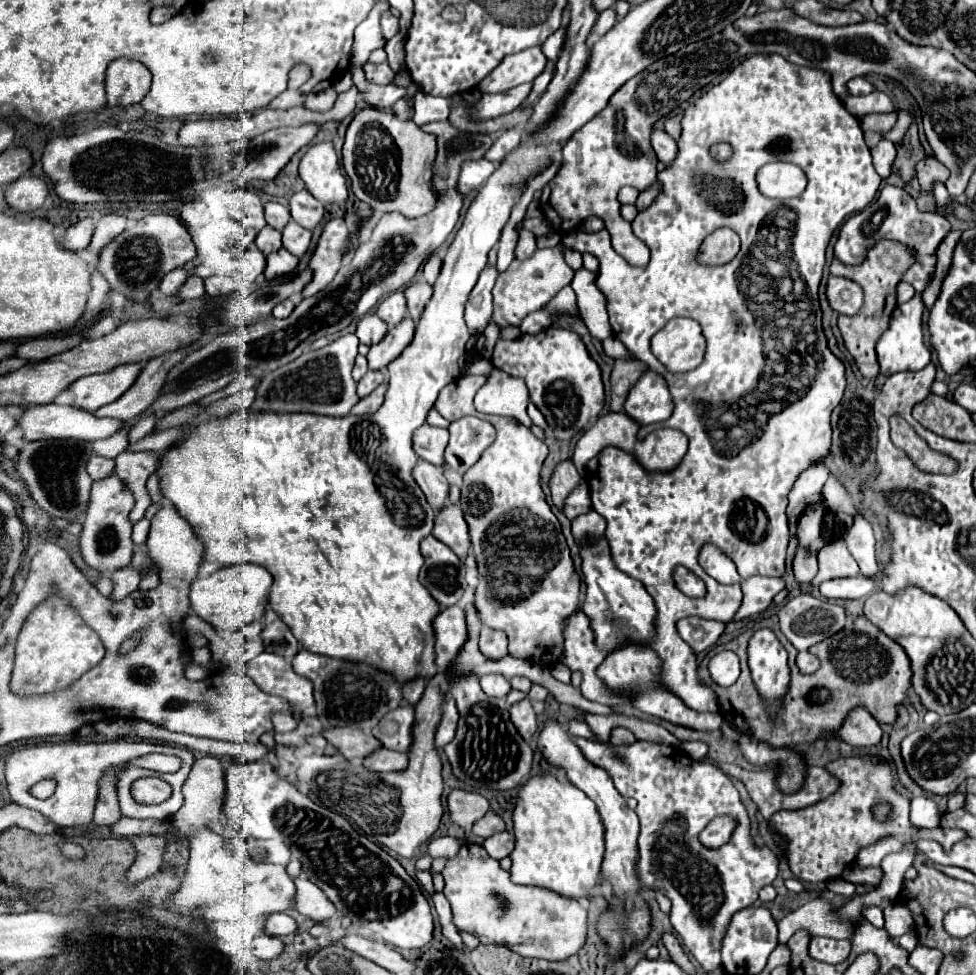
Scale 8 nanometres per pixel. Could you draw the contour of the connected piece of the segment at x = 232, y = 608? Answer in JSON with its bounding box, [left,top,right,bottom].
[189,565,273,631]

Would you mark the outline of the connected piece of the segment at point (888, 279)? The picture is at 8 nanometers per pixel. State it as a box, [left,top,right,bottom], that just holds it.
[831,239,913,377]

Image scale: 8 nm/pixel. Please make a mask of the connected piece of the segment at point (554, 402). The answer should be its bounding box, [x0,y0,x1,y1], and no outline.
[491,327,605,439]

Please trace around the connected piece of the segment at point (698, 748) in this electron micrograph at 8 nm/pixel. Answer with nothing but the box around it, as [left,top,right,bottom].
[683,741,709,759]

